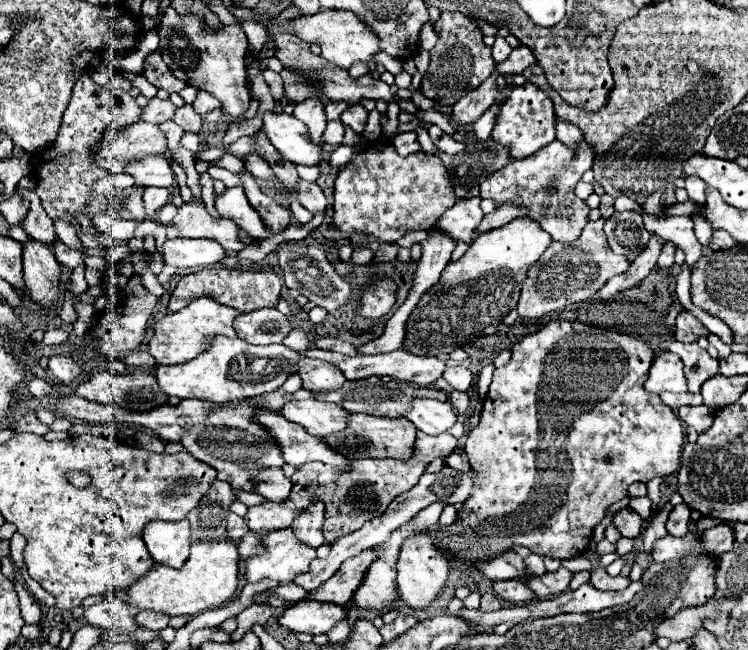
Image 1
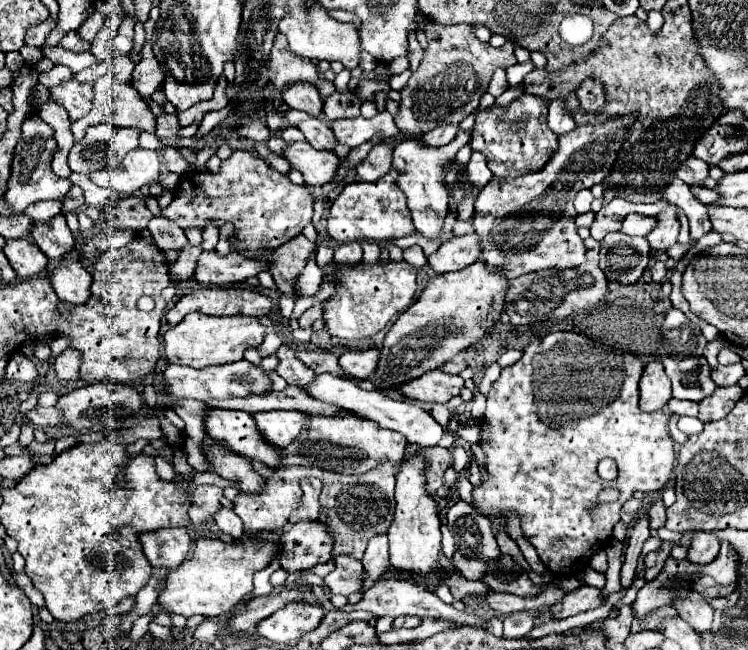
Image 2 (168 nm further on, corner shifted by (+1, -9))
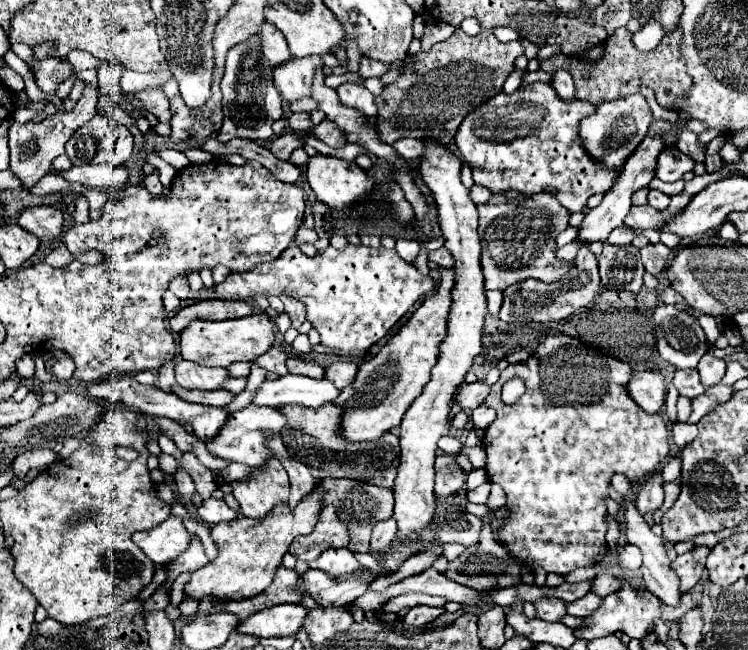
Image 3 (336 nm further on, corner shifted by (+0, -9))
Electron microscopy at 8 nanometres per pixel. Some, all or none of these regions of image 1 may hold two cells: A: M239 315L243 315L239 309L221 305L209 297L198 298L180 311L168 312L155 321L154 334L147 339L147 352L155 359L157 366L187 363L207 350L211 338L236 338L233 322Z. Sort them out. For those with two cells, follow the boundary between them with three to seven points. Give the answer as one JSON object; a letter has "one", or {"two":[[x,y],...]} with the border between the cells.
{"A":"one"}

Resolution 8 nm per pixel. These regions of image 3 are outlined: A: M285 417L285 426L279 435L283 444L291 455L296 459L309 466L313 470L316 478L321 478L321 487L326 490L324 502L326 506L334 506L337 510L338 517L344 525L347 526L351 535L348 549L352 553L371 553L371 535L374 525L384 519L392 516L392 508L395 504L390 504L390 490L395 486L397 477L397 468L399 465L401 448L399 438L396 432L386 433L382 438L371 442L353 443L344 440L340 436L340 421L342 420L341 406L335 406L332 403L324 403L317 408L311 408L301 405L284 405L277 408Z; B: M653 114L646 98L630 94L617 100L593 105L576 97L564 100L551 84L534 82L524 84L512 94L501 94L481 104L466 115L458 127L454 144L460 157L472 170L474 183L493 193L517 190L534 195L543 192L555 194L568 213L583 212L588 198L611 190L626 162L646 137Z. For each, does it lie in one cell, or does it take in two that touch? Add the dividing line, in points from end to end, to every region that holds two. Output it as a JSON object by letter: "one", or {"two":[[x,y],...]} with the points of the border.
{"A":{"two":[[322,480],[327,477],[352,478],[383,486],[389,490]]},"B":{"two":[[597,105],[594,112],[580,122],[580,141],[594,159],[609,166],[621,166]]}}

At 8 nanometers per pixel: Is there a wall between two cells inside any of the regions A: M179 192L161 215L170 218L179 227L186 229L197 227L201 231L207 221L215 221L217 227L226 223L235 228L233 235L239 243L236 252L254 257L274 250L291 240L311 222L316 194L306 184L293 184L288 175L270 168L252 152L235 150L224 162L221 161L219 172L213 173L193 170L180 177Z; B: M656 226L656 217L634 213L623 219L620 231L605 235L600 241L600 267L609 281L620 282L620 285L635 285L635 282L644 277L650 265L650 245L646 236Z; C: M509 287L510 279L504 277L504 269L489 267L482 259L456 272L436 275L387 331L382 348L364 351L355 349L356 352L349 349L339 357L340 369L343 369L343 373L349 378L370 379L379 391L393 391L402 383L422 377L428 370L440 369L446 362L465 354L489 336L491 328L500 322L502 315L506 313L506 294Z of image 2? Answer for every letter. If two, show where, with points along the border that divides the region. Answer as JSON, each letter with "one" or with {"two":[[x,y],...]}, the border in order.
{"A":"one","B":{"two":[[619,231],[632,235],[645,237]]},"C":{"two":[[380,349],[375,371],[370,378]]}}

